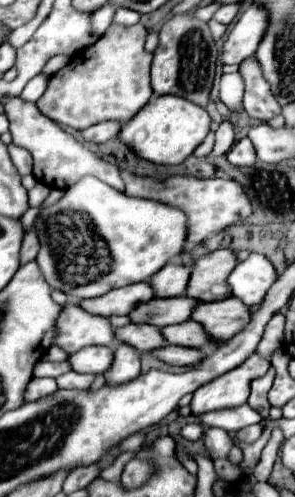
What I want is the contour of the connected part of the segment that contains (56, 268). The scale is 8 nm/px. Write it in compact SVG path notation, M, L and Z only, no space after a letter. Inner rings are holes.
M93 176L81 178L75 186L65 190L59 202L43 208L37 216L35 226L41 242L37 264L47 284L55 290L65 292L73 300L95 298L109 292L111 288L149 280L149 276L161 270L171 256L183 250L183 240L187 236L187 216L177 208L127 196Z

